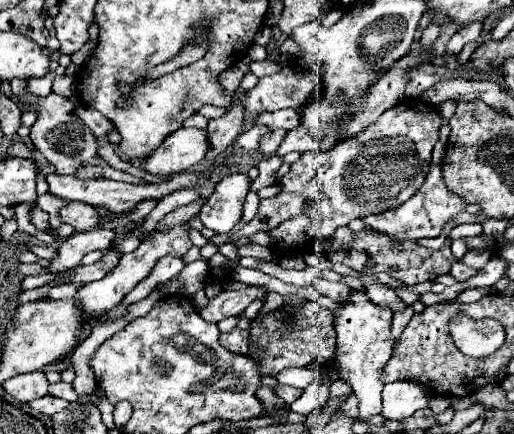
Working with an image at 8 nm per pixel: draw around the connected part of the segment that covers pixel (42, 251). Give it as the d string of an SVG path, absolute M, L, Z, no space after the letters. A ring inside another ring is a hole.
M32 245L30 249L32 249L38 257L48 259L48 261L52 261L52 259L58 255L58 249L56 249L56 247L52 247L52 245Z

